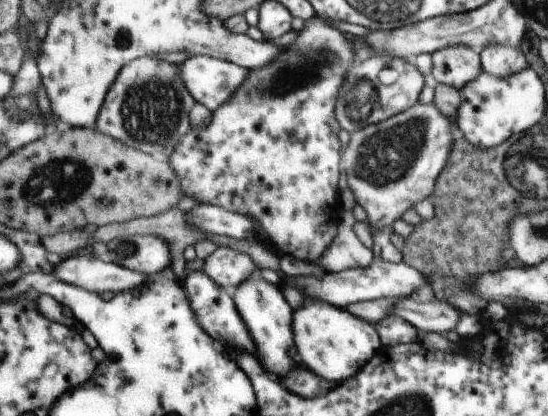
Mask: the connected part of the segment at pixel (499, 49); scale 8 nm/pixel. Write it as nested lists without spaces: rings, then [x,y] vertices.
[[[487,45],[478,55],[483,72],[493,77],[507,77],[528,68],[523,53],[513,47]]]

